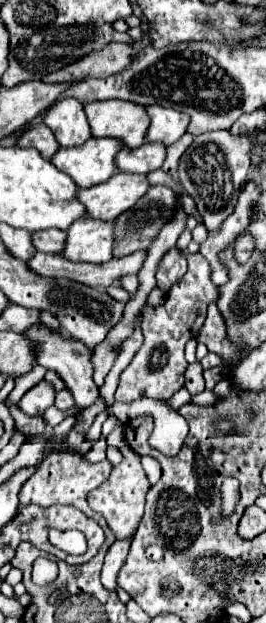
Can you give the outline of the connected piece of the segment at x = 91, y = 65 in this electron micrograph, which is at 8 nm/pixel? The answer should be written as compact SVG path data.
M107 46L103 54L87 54L87 58L81 58L79 62L65 66L63 70L55 74L47 74L43 82L47 84L63 84L63 82L79 82L87 78L107 78L121 70L125 70L131 64L133 46Z

